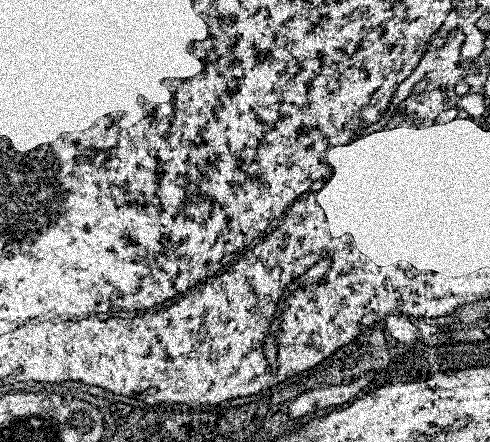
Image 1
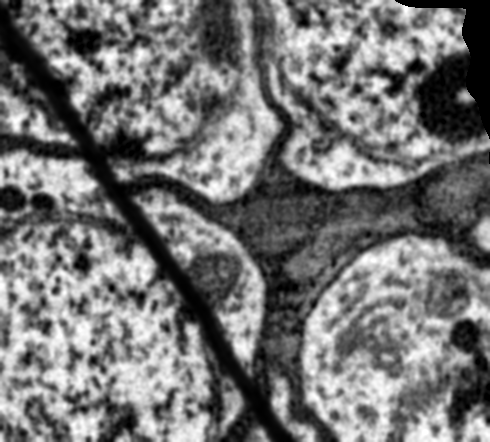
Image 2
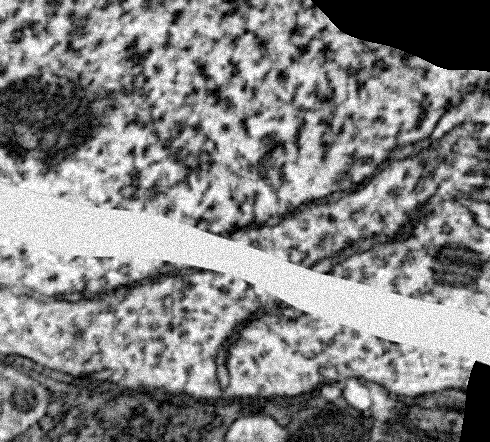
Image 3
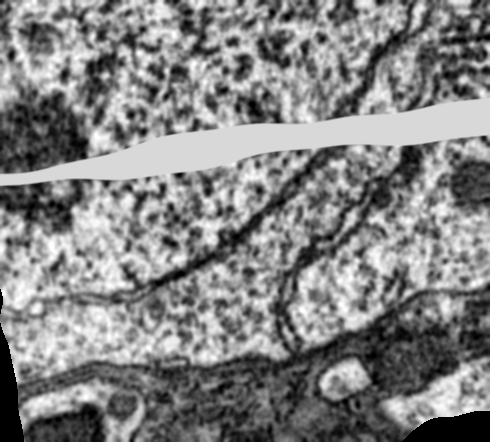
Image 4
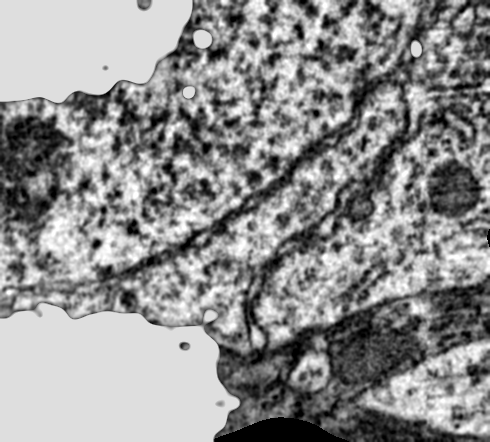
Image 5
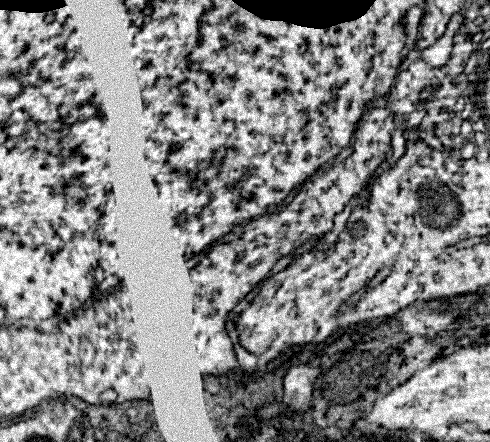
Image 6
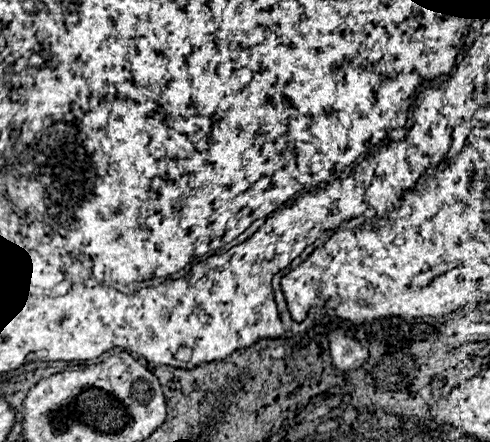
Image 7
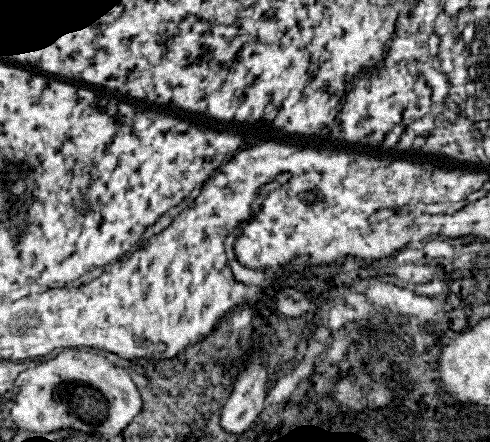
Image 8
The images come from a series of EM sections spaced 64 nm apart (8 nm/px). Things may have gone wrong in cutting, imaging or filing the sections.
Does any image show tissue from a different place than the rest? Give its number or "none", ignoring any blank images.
2

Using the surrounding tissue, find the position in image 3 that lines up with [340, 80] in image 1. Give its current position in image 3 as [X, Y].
[391, 90]

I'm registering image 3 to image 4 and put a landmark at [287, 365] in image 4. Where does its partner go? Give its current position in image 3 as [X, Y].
[207, 400]

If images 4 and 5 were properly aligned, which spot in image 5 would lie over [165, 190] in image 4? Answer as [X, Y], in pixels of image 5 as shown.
[142, 181]

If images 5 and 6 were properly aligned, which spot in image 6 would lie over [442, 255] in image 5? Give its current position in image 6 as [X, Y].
[435, 272]

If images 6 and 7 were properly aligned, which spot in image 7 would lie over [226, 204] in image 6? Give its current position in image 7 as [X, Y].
[285, 177]

